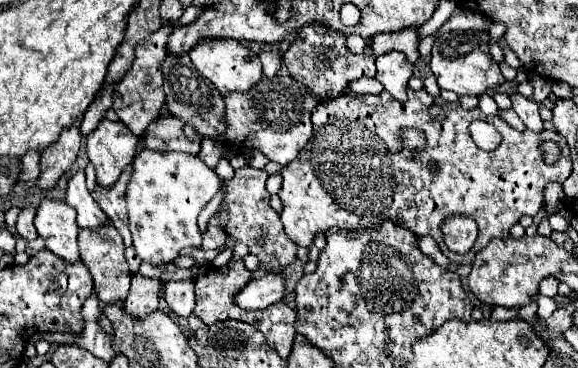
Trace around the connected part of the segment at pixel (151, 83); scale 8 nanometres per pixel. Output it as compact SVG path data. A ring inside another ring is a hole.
M157 31L151 33L147 39L143 39L137 49L135 49L135 63L131 67L131 71L115 85L115 93L113 93L113 109L119 115L119 119L135 133L141 135L151 121L155 121L161 113L163 107L163 75L161 75L161 63L165 59L167 53L167 41L169 41L169 33L167 31Z

